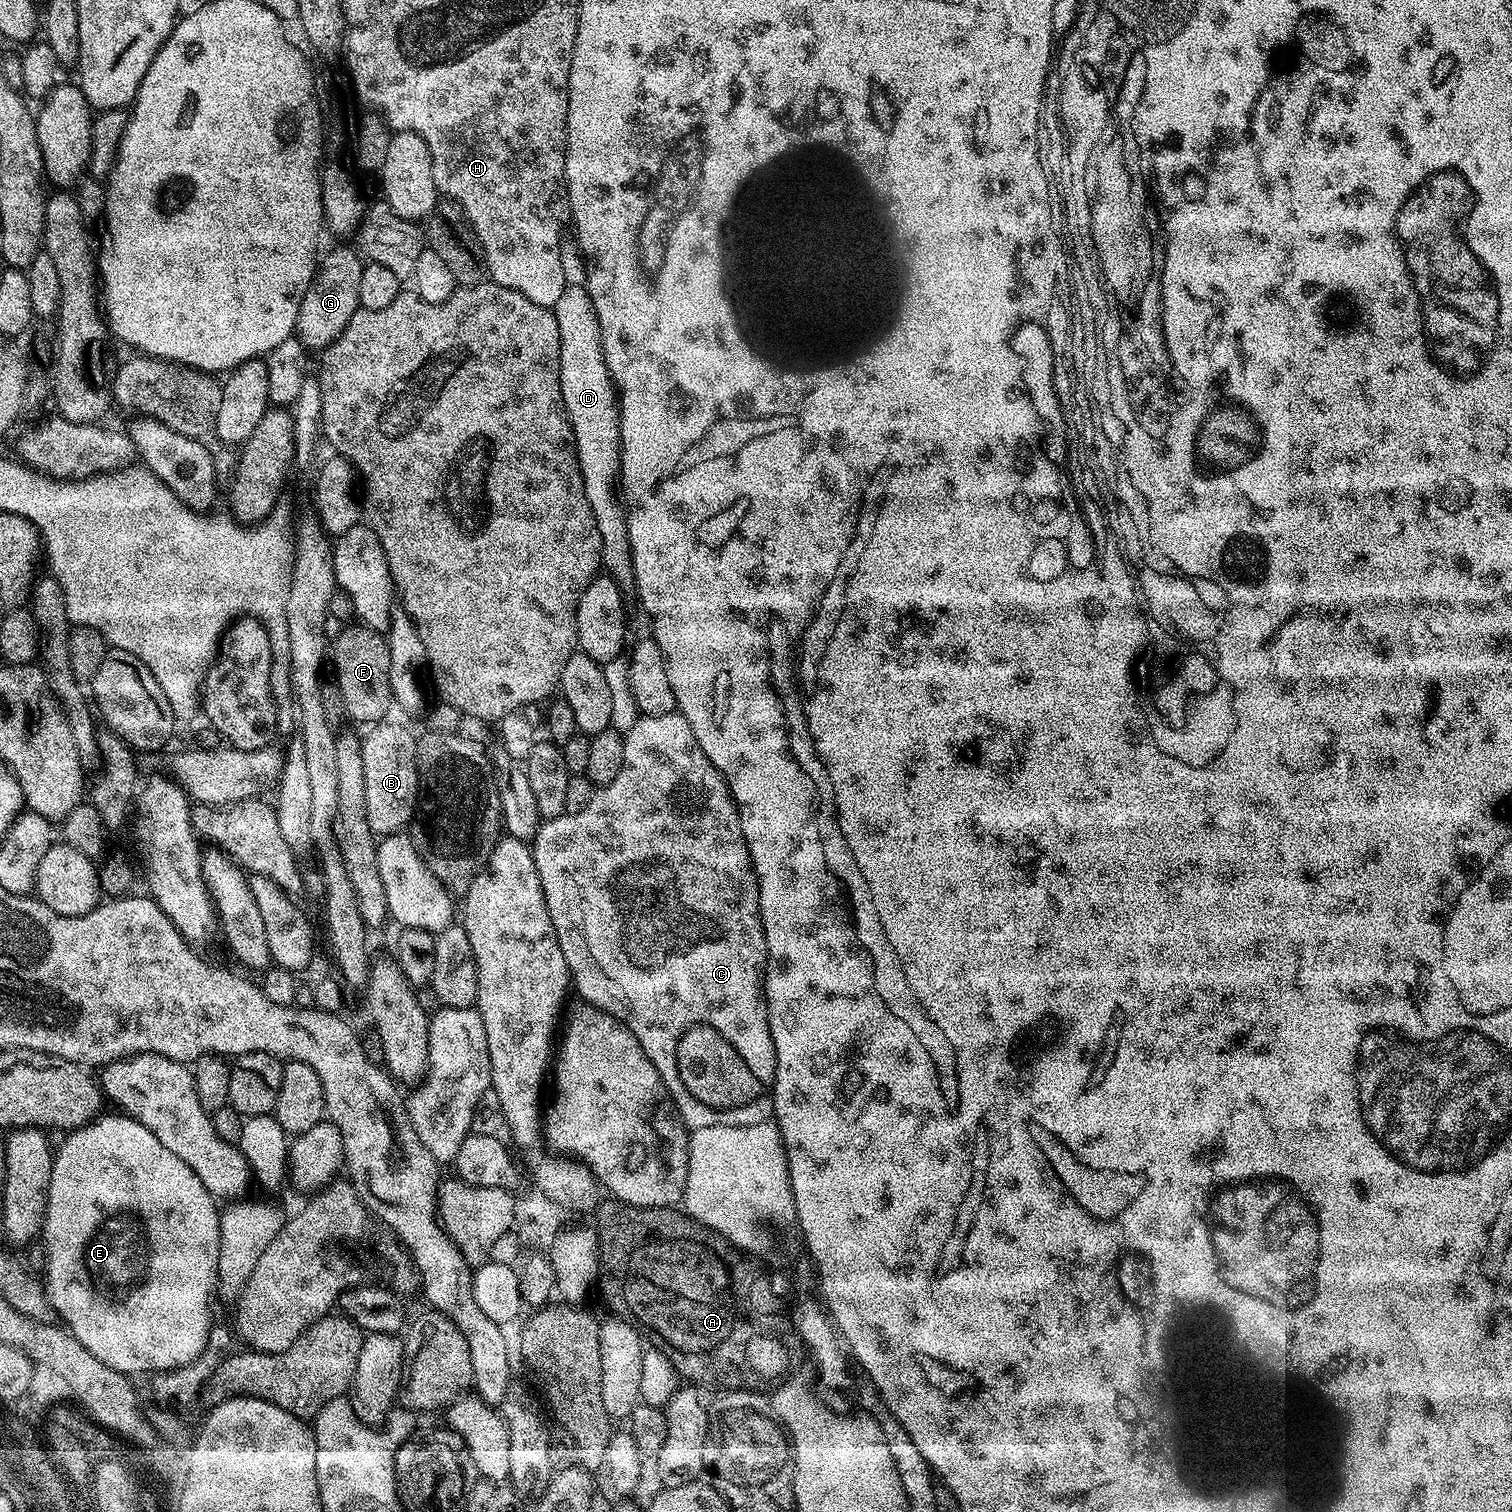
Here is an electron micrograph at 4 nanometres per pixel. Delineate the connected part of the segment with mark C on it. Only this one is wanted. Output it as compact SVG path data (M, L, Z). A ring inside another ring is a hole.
M679 711L670 714L658 714L657 716L641 715L640 719L634 722L632 729L624 736L624 749L626 750L626 758L622 762L622 770L618 770L618 778L614 778L614 782L597 787L593 791L590 802L586 802L586 806L582 806L582 810L569 812L553 820L543 821L535 841L531 845L532 857L536 863L538 878L542 882L542 890L546 898L546 906L550 910L550 918L556 931L558 946L562 946L562 954L566 958L566 966L571 983L574 985L575 995L577 992L583 1003L593 1004L594 1007L602 1009L616 1020L621 1020L630 1030L630 1034L634 1034L634 1038L638 1038L642 1050L646 1050L646 1058L650 1058L650 1062L654 1062L666 1090L672 1096L672 1103L676 1105L681 1120L689 1129L695 1130L702 1126L754 1126L754 1122L762 1122L773 1115L772 1083L776 1081L776 1055L770 1034L768 1003L764 1001L764 970L768 962L768 947L766 946L766 934L760 917L760 887L756 881L756 871L752 869L752 859L750 858L750 850L746 846L746 838L742 834L736 801L732 799L728 783L724 781L724 776L716 769L714 762L710 762L710 758L706 758L706 754L702 754L702 746L698 746L698 738L694 738L694 730L690 730L690 722L686 722L686 718L680 715Z

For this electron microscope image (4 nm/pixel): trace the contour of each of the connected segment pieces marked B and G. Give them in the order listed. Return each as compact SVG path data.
M380 722L367 729L362 740L362 774L366 774L366 822L377 837L393 836L412 823L420 798L416 765L417 737L400 724Z
M336 248L319 257L316 275L312 277L312 285L306 289L298 316L296 318L295 339L299 340L305 349L317 348L323 350L333 344L346 330L346 322L354 318L356 309L360 307L358 285L362 279L364 264L355 251L348 248Z

